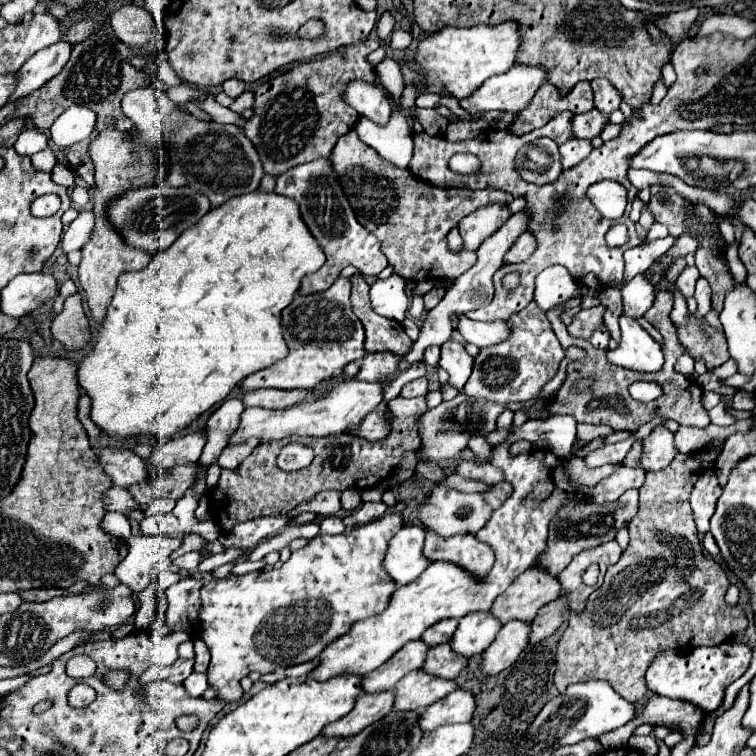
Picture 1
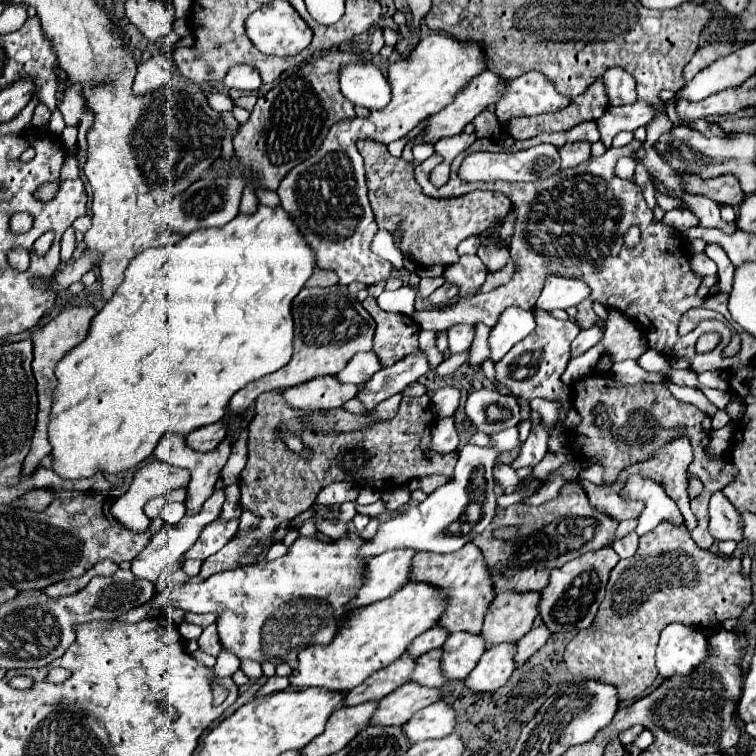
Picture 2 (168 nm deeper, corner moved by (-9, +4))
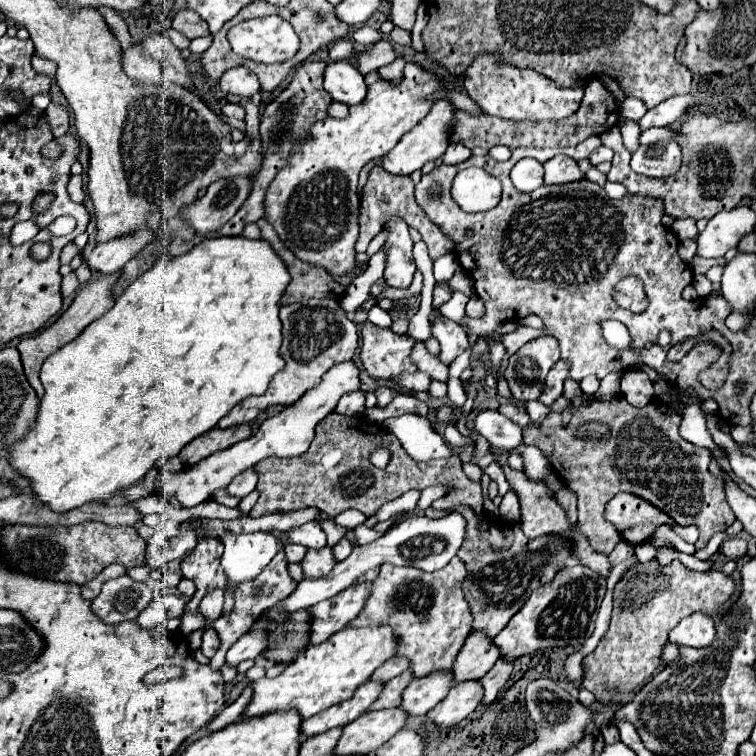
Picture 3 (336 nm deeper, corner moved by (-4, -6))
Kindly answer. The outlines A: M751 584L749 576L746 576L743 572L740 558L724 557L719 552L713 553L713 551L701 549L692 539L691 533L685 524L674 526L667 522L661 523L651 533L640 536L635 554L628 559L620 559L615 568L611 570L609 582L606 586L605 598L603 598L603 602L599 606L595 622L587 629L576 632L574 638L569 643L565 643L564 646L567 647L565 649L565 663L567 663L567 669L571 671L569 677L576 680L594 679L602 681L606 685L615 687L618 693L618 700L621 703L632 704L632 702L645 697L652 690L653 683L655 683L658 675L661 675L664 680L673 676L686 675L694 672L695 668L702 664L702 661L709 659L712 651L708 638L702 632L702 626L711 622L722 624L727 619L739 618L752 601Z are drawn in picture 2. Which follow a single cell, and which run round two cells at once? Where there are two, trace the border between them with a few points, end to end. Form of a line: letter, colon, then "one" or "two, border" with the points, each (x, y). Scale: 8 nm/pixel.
A: two, border (701, 628), (683, 622), (671, 622), (660, 632), (655, 650), (655, 668), (658, 674)

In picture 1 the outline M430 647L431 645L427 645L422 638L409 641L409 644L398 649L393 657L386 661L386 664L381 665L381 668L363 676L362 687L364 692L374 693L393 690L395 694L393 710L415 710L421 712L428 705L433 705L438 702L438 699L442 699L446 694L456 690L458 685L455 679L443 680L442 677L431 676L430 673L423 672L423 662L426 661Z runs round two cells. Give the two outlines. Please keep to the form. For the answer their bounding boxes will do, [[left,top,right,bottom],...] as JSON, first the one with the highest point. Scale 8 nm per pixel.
[[362,639,431,693],[393,668,457,712]]

